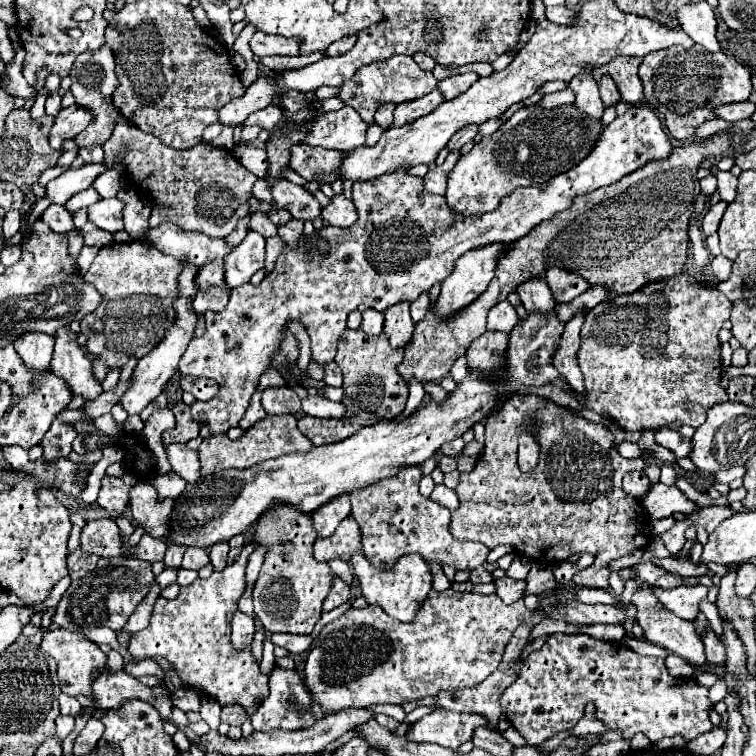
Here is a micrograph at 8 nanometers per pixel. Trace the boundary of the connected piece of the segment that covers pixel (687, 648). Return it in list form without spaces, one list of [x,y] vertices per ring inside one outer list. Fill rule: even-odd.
[[[640,591],[638,595],[632,597],[632,603],[638,607],[638,617],[636,623],[644,629],[644,637],[650,643],[656,643],[660,647],[664,647],[668,653],[674,653],[682,659],[686,659],[688,663],[694,663],[696,669],[706,669],[708,661],[704,657],[704,643],[698,637],[698,633],[694,631],[694,625],[690,621],[684,621],[680,617],[676,617],[672,611],[668,611],[652,593],[648,591]]]

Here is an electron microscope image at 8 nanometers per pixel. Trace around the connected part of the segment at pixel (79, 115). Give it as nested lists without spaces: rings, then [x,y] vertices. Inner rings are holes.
[[[70,105],[70,107],[62,109],[56,115],[56,121],[54,121],[54,127],[52,127],[52,133],[50,133],[52,149],[60,151],[64,141],[76,137],[82,129],[86,129],[90,119],[92,119],[92,115],[86,109],[82,109],[80,105]]]

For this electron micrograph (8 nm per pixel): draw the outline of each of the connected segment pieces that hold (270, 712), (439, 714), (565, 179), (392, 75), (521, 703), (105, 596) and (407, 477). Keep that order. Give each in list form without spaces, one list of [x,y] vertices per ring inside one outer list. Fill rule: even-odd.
[[[276,667],[270,675],[270,695],[268,699],[258,707],[258,711],[254,711],[254,715],[250,717],[254,731],[274,731],[274,729],[288,729],[288,731],[296,731],[296,729],[308,729],[312,727],[316,721],[328,717],[328,713],[324,713],[324,709],[320,709],[314,701],[312,701],[312,693],[308,693],[302,677],[296,671],[286,671]]]
[[[434,711],[412,723],[406,731],[406,739],[436,743],[446,749],[458,749],[462,743],[470,741],[472,731],[480,725],[486,725],[486,719],[476,713]]]
[[[634,105],[622,117],[616,117],[608,127],[602,129],[594,149],[588,153],[588,157],[584,157],[584,161],[574,165],[570,171],[560,173],[540,185],[516,189],[514,193],[510,193],[500,201],[500,207],[496,211],[484,213],[482,217],[452,217],[444,197],[426,193],[422,177],[412,177],[406,173],[406,169],[386,173],[384,177],[376,177],[372,181],[354,183],[354,197],[358,211],[358,221],[354,225],[346,229],[322,227],[310,237],[302,235],[296,247],[284,245],[280,257],[276,259],[274,271],[270,271],[258,287],[250,283],[236,287],[232,289],[230,301],[222,311],[204,313],[206,333],[188,343],[188,349],[184,351],[178,366],[182,375],[216,379],[220,385],[216,397],[192,405],[192,417],[200,423],[200,437],[226,433],[230,427],[238,425],[238,421],[248,409],[252,393],[258,387],[260,375],[272,367],[272,357],[280,353],[280,343],[284,339],[284,331],[288,329],[290,321],[298,319],[308,329],[312,361],[316,361],[320,367],[326,367],[330,361],[334,361],[336,339],[346,329],[348,313],[354,311],[360,303],[366,303],[368,307],[378,311],[386,311],[390,305],[396,305],[400,301],[416,301],[434,283],[442,283],[452,273],[460,255],[464,255],[466,251],[492,243],[518,241],[540,221],[546,221],[552,215],[566,211],[572,205],[574,197],[616,183],[620,177],[644,167],[652,159],[666,159],[672,153],[672,149],[674,147],[668,135],[664,133],[656,113],[646,105]],[[320,241],[328,243],[326,253],[320,253],[318,249]]]
[[[394,55],[386,61],[374,61],[372,65],[364,65],[360,67],[352,79],[344,81],[344,85],[340,85],[340,93],[338,99],[344,101],[346,105],[354,107],[364,121],[368,121],[368,133],[366,133],[366,145],[374,145],[380,135],[382,129],[374,123],[374,113],[380,105],[384,103],[402,103],[402,101],[412,101],[422,97],[424,93],[430,93],[434,87],[438,85],[436,77],[428,71],[422,71],[418,67],[418,63],[414,61],[414,57],[410,55]]]
[[[584,633],[550,635],[542,649],[528,655],[518,673],[518,679],[500,695],[500,705],[504,707],[508,721],[526,739],[528,745],[542,745],[556,733],[572,729],[584,717],[588,705],[594,707],[594,715],[610,729],[620,729],[624,739],[630,739],[638,731],[642,731],[652,743],[676,733],[684,735],[686,739],[694,739],[696,735],[712,729],[708,719],[708,709],[712,703],[708,701],[706,687],[700,687],[694,679],[672,677],[664,665],[664,659],[660,657],[644,657],[622,643],[600,641]]]
[[[110,557],[98,563],[98,569],[88,573],[80,581],[72,581],[60,603],[56,605],[56,613],[52,623],[60,629],[72,633],[84,633],[92,627],[110,627],[114,631],[122,629],[132,615],[134,607],[144,599],[148,587],[154,579],[148,561],[136,561],[134,557]]]
[[[404,465],[396,477],[388,477],[388,481],[380,481],[380,485],[368,485],[368,489],[360,489],[360,493],[350,493],[352,501],[352,517],[358,521],[362,531],[364,555],[378,569],[392,569],[396,559],[408,553],[420,553],[422,559],[430,563],[438,563],[440,567],[454,569],[476,569],[486,561],[488,547],[482,543],[458,543],[450,531],[450,511],[430,497],[422,497],[418,491],[422,471],[418,467]]]

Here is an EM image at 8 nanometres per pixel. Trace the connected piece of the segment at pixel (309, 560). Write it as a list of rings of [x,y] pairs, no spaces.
[[[272,505],[254,525],[254,541],[268,549],[260,577],[254,587],[254,613],[272,633],[312,633],[322,615],[322,601],[328,597],[334,571],[328,563],[312,557],[316,529],[312,529],[312,513],[296,513],[292,505]]]

